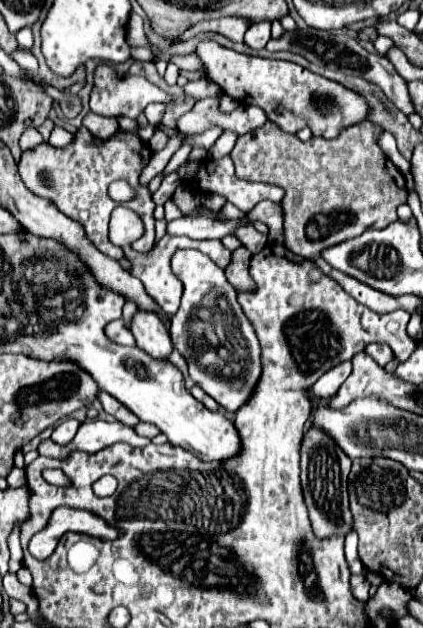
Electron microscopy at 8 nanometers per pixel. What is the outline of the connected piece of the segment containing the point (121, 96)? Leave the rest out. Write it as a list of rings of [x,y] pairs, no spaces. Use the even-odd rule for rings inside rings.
[[[98,64],[94,70],[94,88],[90,94],[90,110],[100,114],[100,116],[126,116],[136,120],[144,108],[152,102],[160,102],[160,104],[172,104],[174,96],[162,92],[158,86],[154,86],[152,82],[148,82],[144,76],[118,76],[118,72],[114,70],[112,64]]]

